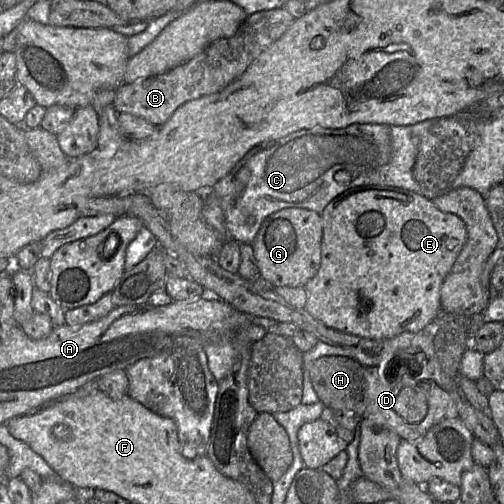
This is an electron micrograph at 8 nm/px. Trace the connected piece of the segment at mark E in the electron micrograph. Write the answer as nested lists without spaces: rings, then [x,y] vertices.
[[[363,185],[350,188],[334,198],[320,216],[322,219],[321,261],[315,276],[304,286],[307,293],[304,309],[329,328],[366,339],[388,339],[403,332],[427,330],[441,311],[441,286],[466,242],[465,223],[455,214],[440,211],[431,200],[419,194],[388,185]]]

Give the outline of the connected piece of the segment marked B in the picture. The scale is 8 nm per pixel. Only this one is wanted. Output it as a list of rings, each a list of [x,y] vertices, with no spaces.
[[[284,8],[257,11],[245,19],[231,37],[212,42],[202,52],[171,70],[153,77],[123,83],[113,106],[119,113],[129,113],[162,126],[184,103],[216,93],[240,77],[250,64],[291,26],[295,18]]]

